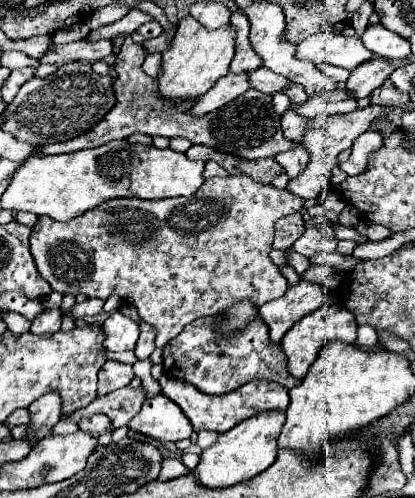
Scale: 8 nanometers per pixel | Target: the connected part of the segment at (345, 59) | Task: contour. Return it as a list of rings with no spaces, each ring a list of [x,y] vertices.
[[[321,32],[309,36],[297,46],[297,58],[311,60],[313,64],[333,64],[339,68],[355,70],[359,64],[373,58],[359,38],[349,38],[333,32]]]

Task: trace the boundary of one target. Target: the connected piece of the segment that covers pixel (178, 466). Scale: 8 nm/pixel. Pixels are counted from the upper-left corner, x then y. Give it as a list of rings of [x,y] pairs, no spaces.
[[[163,458],[163,464],[161,464],[161,472],[159,472],[159,480],[173,480],[177,476],[183,476],[187,474],[189,468],[181,462],[181,460],[175,460],[175,458]]]

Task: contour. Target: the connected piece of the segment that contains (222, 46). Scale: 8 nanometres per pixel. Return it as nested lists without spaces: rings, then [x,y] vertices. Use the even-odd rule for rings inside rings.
[[[185,16],[177,22],[177,34],[167,52],[163,52],[163,74],[157,78],[161,94],[171,100],[199,98],[205,94],[219,78],[229,74],[229,64],[235,54],[235,28],[231,24],[217,30],[207,30],[195,18]]]

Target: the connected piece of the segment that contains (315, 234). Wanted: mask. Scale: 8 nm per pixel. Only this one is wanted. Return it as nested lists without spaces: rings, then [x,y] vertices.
[[[313,226],[303,232],[303,236],[293,244],[293,250],[303,256],[315,256],[319,252],[335,252],[337,248],[335,232],[329,226]]]

